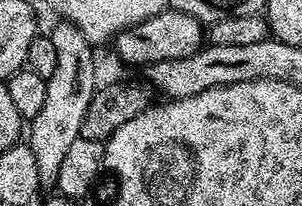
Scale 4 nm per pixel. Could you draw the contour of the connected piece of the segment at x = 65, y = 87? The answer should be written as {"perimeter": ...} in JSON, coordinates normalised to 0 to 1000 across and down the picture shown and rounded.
{"perimeter":[[[199,97],[166,141],[179,204],[179,243],[192,257],[192,306],[179,320],[179,359],[166,359],[152,417],[152,500],[132,549],[99,592],[86,641],[86,704],[113,748],[132,850],[132,913],[182,917],[192,825],[232,733],[232,704],[265,660],[272,573],[285,573],[285,515],[298,515],[298,476],[318,451],[318,311],[305,296],[308,218],[228,97]]]}

